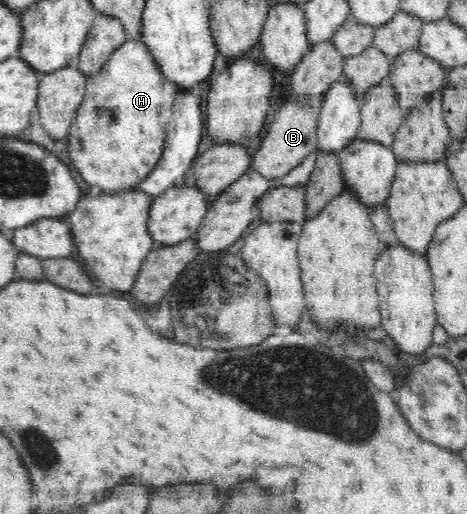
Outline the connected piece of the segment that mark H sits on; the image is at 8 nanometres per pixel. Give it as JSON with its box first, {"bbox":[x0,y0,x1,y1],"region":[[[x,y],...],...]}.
{"bbox":[65,38,178,193],"region":[[[128,38],[122,46],[113,51],[97,75],[86,79],[83,101],[76,110],[76,118],[68,129],[65,140],[72,167],[80,172],[80,176],[89,185],[101,188],[102,193],[135,191],[140,182],[156,167],[164,153],[166,128],[178,91],[178,86],[164,77],[147,46],[141,40]]]}

